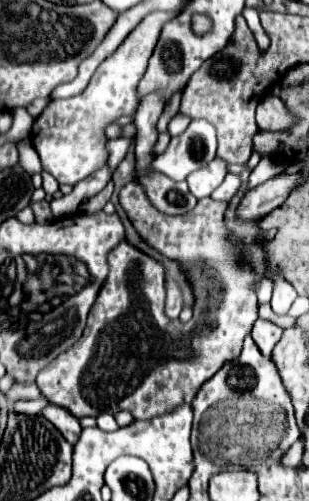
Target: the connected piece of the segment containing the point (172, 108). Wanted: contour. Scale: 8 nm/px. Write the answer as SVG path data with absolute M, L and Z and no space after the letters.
M175 92L175 94L169 98L167 106L165 106L165 112L163 112L163 116L161 116L159 124L157 124L157 132L163 132L163 130L165 130L165 124L179 112L179 102L181 102L181 92Z

